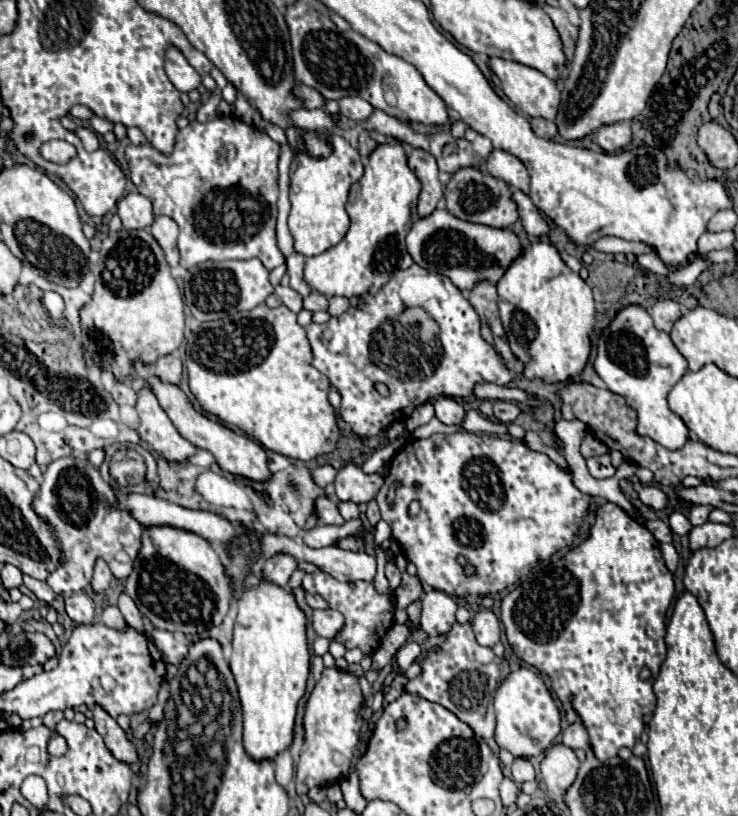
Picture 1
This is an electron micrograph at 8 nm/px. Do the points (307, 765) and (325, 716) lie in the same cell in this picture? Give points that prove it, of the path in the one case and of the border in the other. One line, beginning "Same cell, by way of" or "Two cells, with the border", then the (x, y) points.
Same cell, by way of (323, 741)

